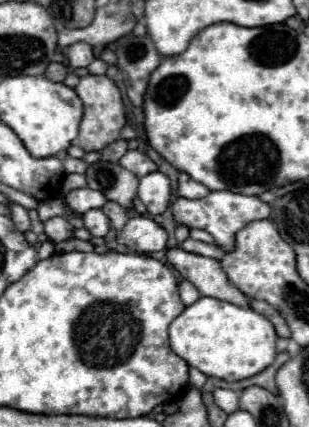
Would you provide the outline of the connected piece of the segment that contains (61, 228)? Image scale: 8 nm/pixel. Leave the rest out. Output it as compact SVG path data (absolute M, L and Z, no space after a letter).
M61 216L49 218L43 226L45 226L45 234L51 242L69 240L73 236L73 226L67 222L67 218L61 218Z

